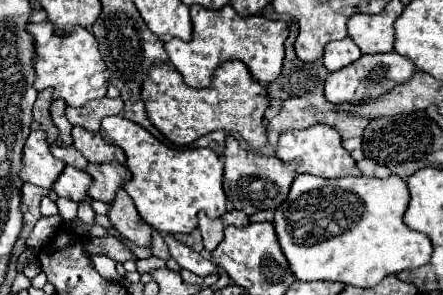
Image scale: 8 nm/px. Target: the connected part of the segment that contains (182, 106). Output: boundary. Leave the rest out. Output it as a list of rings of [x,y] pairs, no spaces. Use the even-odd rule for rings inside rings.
[[[227,61],[215,69],[211,87],[193,89],[183,83],[183,77],[169,63],[155,63],[141,83],[141,99],[149,121],[175,145],[189,145],[197,137],[211,131],[237,131],[253,149],[267,143],[263,125],[265,109],[269,107],[267,89],[251,79],[247,67],[239,61]]]

